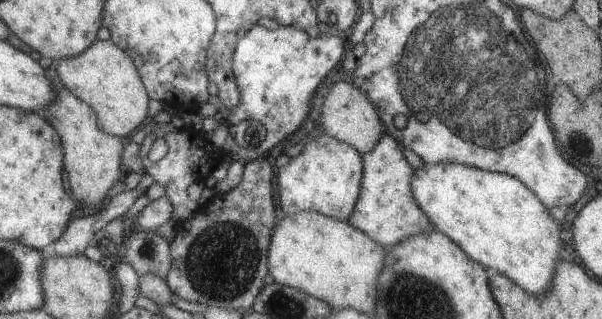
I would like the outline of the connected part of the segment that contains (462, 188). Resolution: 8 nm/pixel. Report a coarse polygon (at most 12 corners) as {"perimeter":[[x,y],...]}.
{"perimeter":[[440,161],[408,181],[433,229],[529,293],[557,221],[519,179]]}

